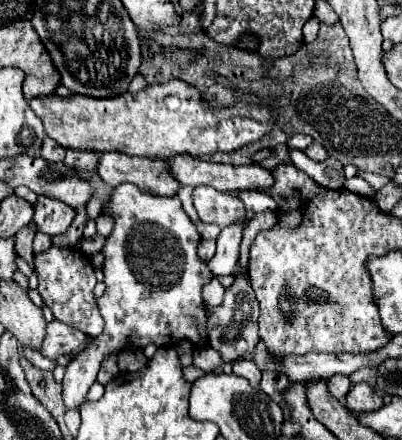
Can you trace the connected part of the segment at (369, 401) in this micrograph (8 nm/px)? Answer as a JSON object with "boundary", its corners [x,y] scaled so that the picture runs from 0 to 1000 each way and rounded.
{"boundary":[[[886,870],[861,898],[861,920],[871,934],[900,939],[900,934],[935,934],[955,916],[950,902],[935,898],[935,889],[915,870]]]}

